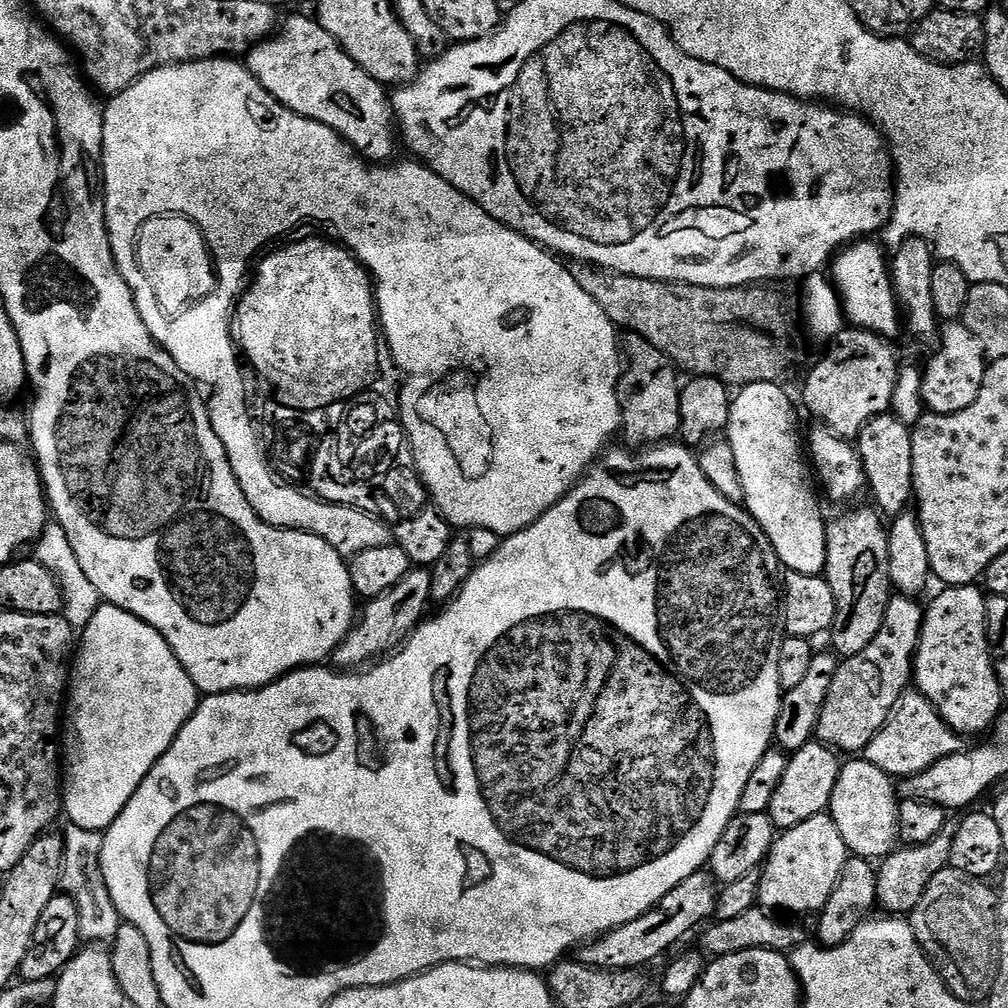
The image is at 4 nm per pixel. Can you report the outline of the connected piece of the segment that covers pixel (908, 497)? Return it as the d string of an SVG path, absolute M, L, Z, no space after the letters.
M895 414L873 418L854 441L856 452L864 467L867 491L872 491L871 503L881 517L895 518L909 511L914 497L914 442L912 428L900 421Z

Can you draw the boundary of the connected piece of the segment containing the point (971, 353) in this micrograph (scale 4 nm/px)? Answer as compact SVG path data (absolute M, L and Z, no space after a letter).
M948 322L939 329L940 345L932 356L932 361L922 368L922 398L925 409L937 416L954 414L966 410L970 402L978 398L982 390L982 378L986 374L989 361L984 358L984 351L978 338L962 322Z

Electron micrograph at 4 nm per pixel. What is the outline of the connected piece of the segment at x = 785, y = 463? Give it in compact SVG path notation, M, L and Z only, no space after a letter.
M754 382L739 389L732 398L726 439L738 461L738 475L742 478L744 491L743 507L748 509L758 526L762 526L766 538L770 538L781 565L790 572L818 576L826 566L826 519L820 513L820 504L816 501L817 489L810 475L802 432L800 436L796 429L796 408L780 387L779 383Z

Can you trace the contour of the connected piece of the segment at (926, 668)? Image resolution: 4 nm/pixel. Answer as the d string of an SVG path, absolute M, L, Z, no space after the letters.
M964 584L961 588L948 586L932 601L927 601L914 661L915 687L936 707L941 718L964 738L976 736L979 732L987 733L999 720L1006 700L1005 693L1000 691L996 660L986 634L986 595L978 589L976 584Z

